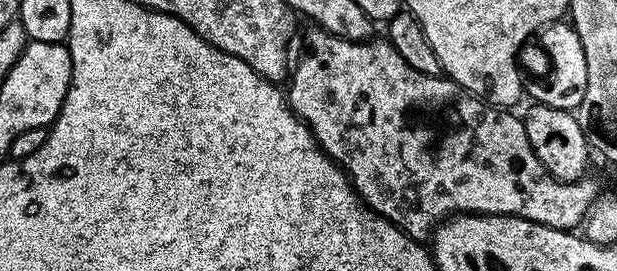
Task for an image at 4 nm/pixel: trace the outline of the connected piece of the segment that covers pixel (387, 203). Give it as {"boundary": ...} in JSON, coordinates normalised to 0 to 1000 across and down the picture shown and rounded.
{"boundary":[[[507,114],[496,133],[496,196],[485,221],[481,210],[467,280],[470,402],[501,465],[502,491],[514,509],[517,539],[533,568],[535,587],[566,649],[567,675],[574,683],[574,701],[585,723],[587,742],[603,779],[614,782],[624,812],[634,812],[660,871],[666,871],[669,886],[679,893],[695,889],[703,845],[712,827],[744,790],[841,797],[890,841],[916,841],[919,849],[935,845],[935,827],[938,838],[948,815],[950,797],[956,786],[956,756],[972,720],[968,672],[956,664],[958,657],[945,657],[917,679],[912,664],[904,664],[895,642],[888,642],[882,598],[875,598],[875,583],[869,583],[869,554],[862,554],[862,524],[856,524],[853,461],[844,424],[831,428],[831,410],[788,380],[786,369],[765,351],[721,277],[695,280],[681,258],[668,258],[668,244],[661,244],[661,229],[655,229],[655,214],[648,214],[648,199],[642,199],[639,173],[624,144],[601,140],[595,151],[571,155],[541,133],[536,118]]]}

